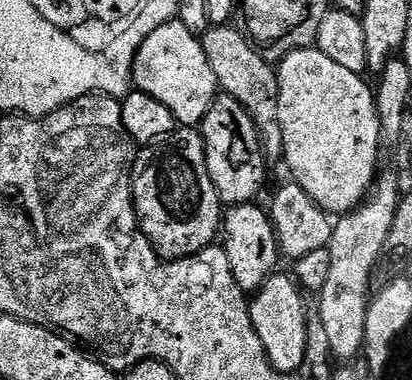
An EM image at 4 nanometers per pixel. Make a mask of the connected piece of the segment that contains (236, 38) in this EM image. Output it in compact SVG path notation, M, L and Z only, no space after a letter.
M209 27L201 36L203 49L210 65L213 66L220 89L237 102L241 102L241 106L245 106L245 110L253 118L266 159L282 161L283 135L279 117L279 77L276 69L238 27L237 29L229 27Z

